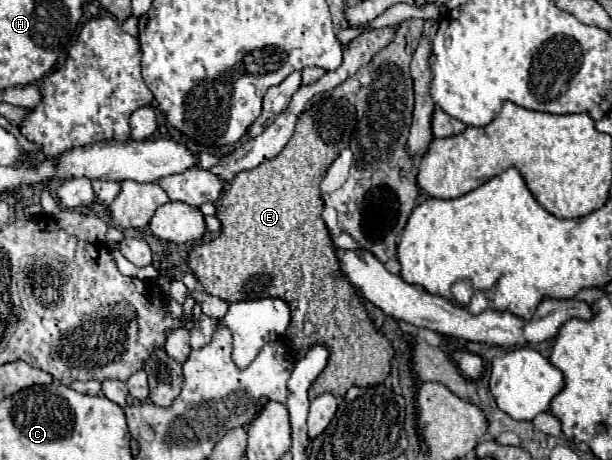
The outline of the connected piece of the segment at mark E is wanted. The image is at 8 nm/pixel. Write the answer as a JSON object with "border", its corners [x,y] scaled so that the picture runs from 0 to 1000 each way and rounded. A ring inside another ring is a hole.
{"border":[[[526,213],[523,222],[510,226],[510,235],[503,235],[503,239],[487,257],[484,283],[480,283],[474,309],[464,317],[464,326],[461,326],[454,339],[448,339],[448,343],[441,343],[441,348],[435,348],[435,352],[428,352],[425,361],[418,361],[418,365],[412,365],[412,370],[392,374],[392,378],[376,396],[376,404],[363,417],[363,426],[350,439],[350,448],[353,448],[353,474],[356,474],[359,487],[363,487],[359,513],[353,513],[346,526],[324,530],[324,535],[317,535],[317,539],[307,548],[307,583],[310,583],[310,591],[320,600],[320,609],[330,613],[330,622],[333,622],[333,630],[337,630],[340,639],[356,643],[356,648],[363,648],[363,652],[373,657],[373,661],[399,657],[399,652],[415,652],[415,648],[435,648],[435,643],[458,648],[458,652],[464,652],[464,657],[474,665],[474,683],[477,683],[474,709],[471,709],[471,717],[467,717],[467,748],[480,761],[480,743],[497,743],[497,770],[500,770],[500,761],[510,757],[510,748],[529,748],[529,752],[536,757],[536,765],[539,765],[536,791],[533,791],[529,809],[510,830],[510,843],[503,848],[507,870],[513,870],[516,861],[523,861],[523,857],[529,857],[529,852],[539,852],[539,857],[546,857],[549,865],[559,865],[572,839],[611,839],[611,835],[624,835],[624,830],[634,822],[634,813],[637,813],[637,783],[641,783],[641,774],[644,774],[644,761],[637,757],[637,743],[634,743],[634,739],[611,713],[611,704],[605,700],[605,691],[601,691],[601,683],[598,683],[598,674],[595,674],[595,665],[592,665],[588,643],[582,639],[582,630],[569,617],[569,609],[562,609],[562,604],[552,596],[552,565],[549,565],[549,552],[546,552],[546,535],[542,535],[542,522],[539,522],[539,513],[536,513],[536,496],[533,496],[533,487],[529,487],[529,478],[526,478],[526,470],[523,470],[523,461],[526,461],[523,396],[526,396],[526,387],[529,387],[536,361],[542,357],[542,348],[556,335],[556,326],[559,326],[556,313],[562,309],[562,317],[565,317],[565,309],[572,304],[572,283],[575,283],[578,274],[582,274],[582,239],[578,239],[578,230],[575,230],[569,217],[562,217],[562,213]],[[500,700],[510,700],[510,704],[513,704],[513,722],[510,722],[510,726],[500,726],[500,722],[497,722],[497,704],[500,704]]]}

